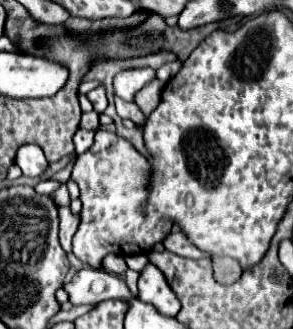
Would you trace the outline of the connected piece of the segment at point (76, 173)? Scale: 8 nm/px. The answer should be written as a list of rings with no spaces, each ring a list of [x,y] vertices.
[[[105,128],[97,130],[97,154],[87,150],[77,156],[71,178],[81,188],[81,224],[73,236],[73,254],[87,266],[97,268],[107,254],[147,254],[157,242],[169,236],[171,220],[151,220],[145,216],[147,186],[151,178],[149,160],[133,144]]]

